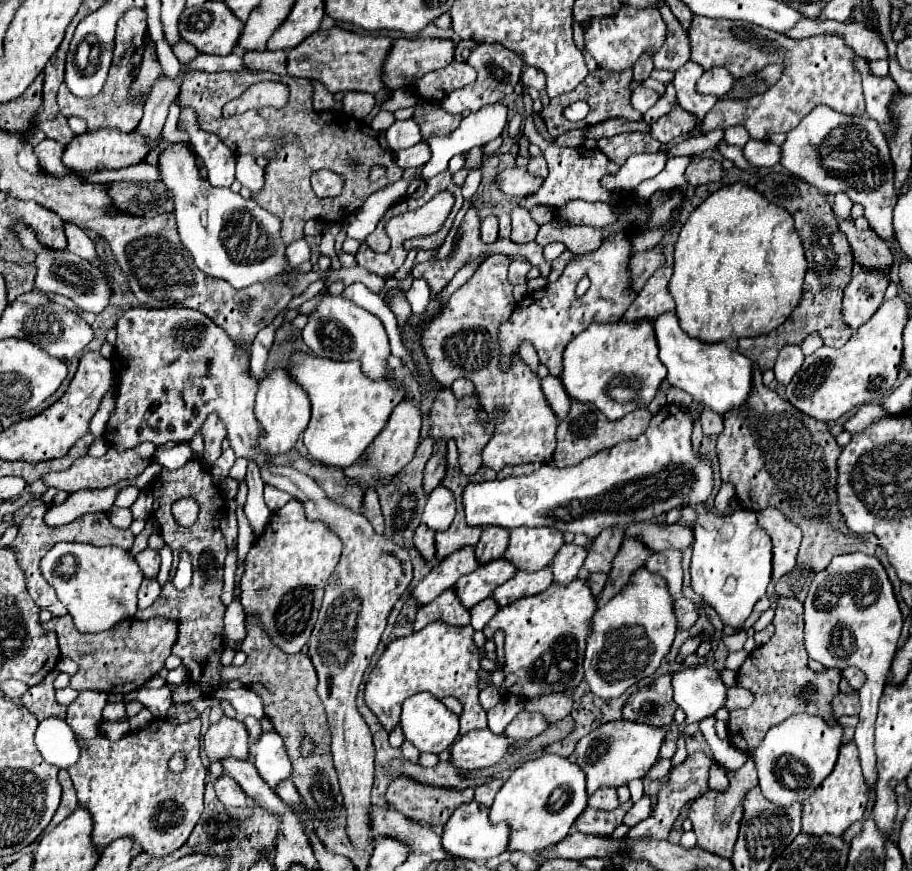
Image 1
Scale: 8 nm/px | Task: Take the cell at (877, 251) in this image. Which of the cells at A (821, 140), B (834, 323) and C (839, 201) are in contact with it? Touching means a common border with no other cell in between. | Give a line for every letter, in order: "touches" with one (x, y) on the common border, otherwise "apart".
A: touches (878, 235)
B: touches (846, 238)
C: touches (843, 218)

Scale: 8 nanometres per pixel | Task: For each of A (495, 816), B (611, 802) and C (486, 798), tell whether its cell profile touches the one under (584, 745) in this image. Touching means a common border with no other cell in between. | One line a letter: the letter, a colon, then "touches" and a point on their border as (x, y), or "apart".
A: touches (583, 772)
B: touches (601, 787)
C: apart

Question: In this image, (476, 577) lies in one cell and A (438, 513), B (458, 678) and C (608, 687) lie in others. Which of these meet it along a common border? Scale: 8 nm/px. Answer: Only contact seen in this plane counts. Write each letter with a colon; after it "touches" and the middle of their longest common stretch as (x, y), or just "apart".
A: apart
B: apart
C: apart

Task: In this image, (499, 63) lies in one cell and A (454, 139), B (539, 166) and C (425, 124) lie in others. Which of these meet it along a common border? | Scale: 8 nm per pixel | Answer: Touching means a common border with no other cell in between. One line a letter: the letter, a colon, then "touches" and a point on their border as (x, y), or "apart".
A: touches (487, 105)
B: apart
C: touches (447, 111)

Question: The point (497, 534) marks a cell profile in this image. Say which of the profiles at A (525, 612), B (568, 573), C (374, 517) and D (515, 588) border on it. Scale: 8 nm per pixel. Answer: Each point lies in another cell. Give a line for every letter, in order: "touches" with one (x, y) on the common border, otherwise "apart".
A: apart
B: apart
C: apart
D: apart

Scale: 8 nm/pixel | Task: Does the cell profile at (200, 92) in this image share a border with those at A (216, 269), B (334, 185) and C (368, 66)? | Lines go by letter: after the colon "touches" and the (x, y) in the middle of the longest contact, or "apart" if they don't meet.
A: touches (272, 215)
B: touches (331, 171)
C: touches (297, 76)

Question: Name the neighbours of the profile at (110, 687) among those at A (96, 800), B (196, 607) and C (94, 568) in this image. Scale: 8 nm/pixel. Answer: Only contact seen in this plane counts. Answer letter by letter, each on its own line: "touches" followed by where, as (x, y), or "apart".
A: touches (94, 690)
B: touches (165, 618)
C: touches (96, 632)

